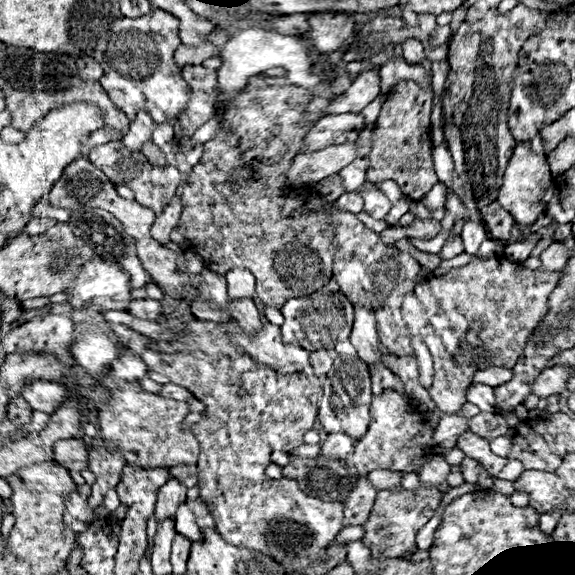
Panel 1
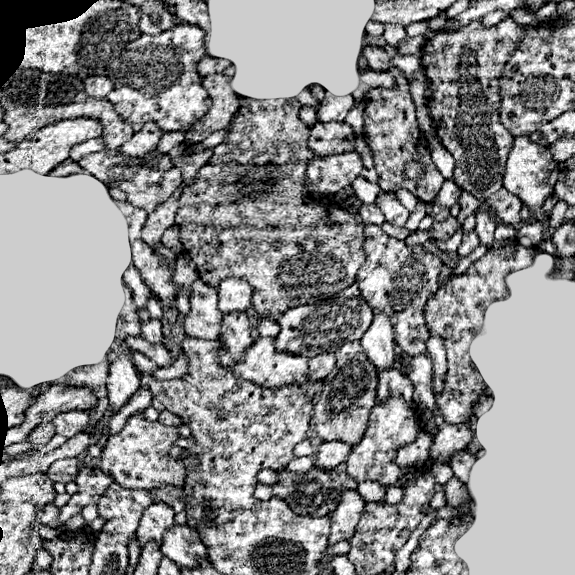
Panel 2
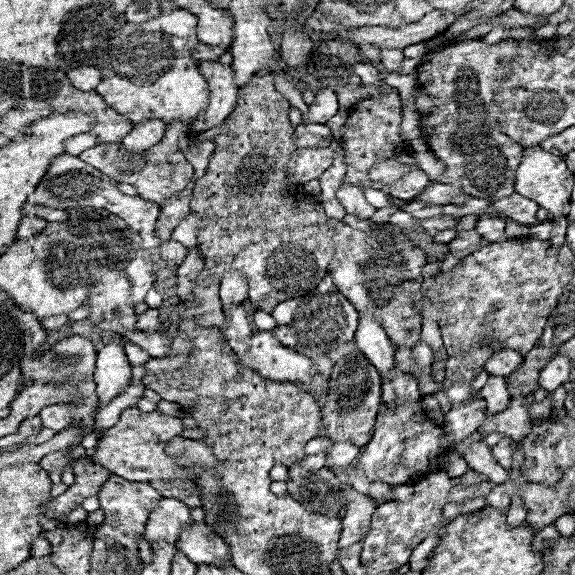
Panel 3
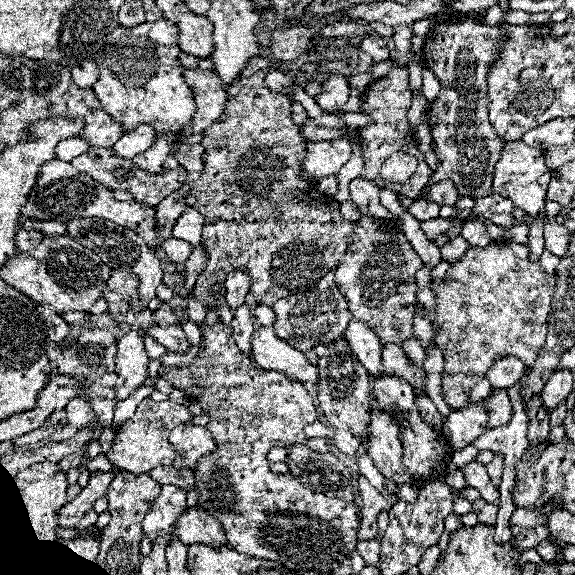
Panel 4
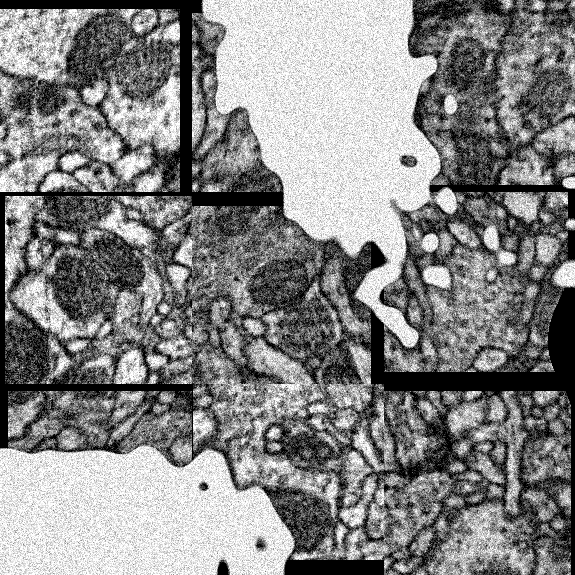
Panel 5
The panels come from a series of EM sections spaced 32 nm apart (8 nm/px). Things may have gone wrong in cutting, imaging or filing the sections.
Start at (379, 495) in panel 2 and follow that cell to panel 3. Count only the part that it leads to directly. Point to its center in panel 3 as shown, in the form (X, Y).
(381, 492)

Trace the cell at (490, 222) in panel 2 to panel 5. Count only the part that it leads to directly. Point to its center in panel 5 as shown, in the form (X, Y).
(464, 234)

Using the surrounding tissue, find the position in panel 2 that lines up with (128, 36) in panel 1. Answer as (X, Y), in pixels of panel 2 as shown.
(146, 52)

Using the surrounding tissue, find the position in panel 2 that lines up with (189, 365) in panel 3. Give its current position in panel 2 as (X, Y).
(192, 377)

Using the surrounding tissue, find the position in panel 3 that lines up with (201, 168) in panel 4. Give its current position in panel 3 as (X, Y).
(207, 166)

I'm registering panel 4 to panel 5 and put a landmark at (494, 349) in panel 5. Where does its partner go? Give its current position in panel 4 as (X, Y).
(509, 355)

